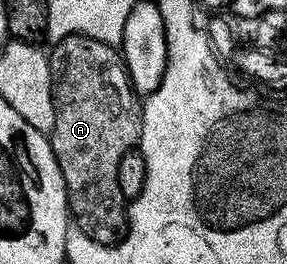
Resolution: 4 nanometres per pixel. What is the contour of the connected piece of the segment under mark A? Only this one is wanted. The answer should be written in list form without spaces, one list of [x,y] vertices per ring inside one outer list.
[[[66,36],[50,49],[51,93],[55,103],[55,125],[49,134],[51,149],[67,187],[67,202],[73,220],[98,244],[118,244],[127,230],[128,205],[117,182],[117,166],[125,146],[134,149],[143,134],[143,104],[134,88],[120,49],[92,36]]]

